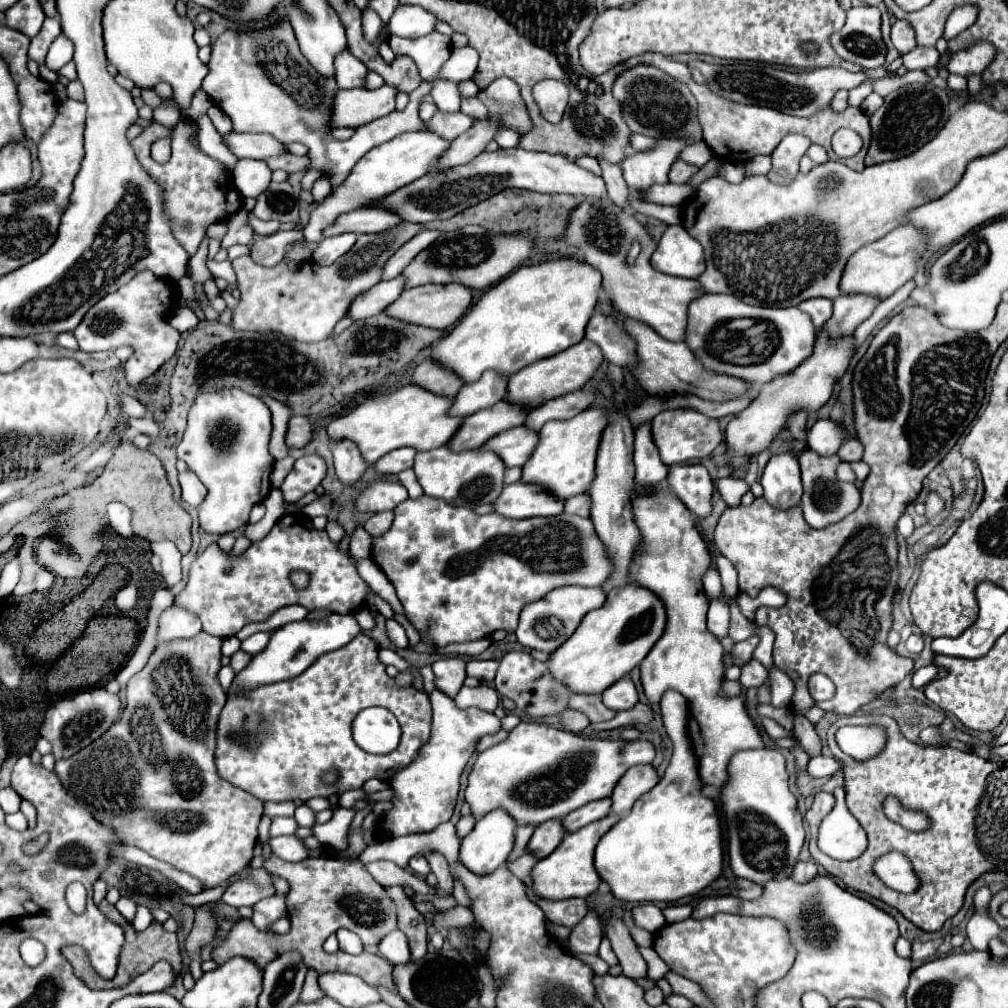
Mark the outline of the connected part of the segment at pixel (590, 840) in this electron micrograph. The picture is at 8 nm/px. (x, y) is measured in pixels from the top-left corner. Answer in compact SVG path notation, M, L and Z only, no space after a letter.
M615 813L607 815L605 819L593 821L587 827L581 827L581 831L575 831L573 835L565 835L565 839L561 841L561 845L545 859L541 859L535 867L533 867L533 887L537 891L537 895L545 897L545 899L569 899L569 897L586 898L597 891L601 877L595 869L595 847L599 843L599 839L619 821L619 817Z

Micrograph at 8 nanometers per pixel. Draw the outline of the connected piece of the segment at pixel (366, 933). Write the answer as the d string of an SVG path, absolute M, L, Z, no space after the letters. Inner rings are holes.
M269 855L263 867L269 873L275 873L289 881L291 891L287 893L287 911L291 919L291 931L285 935L267 935L257 931L257 927L249 919L239 919L227 939L213 949L211 957L217 965L225 963L233 955L245 955L259 963L259 967L265 967L269 959L275 959L281 955L281 951L301 951L307 967L317 969L317 973L325 971L345 971L359 975L365 983L373 987L387 987L395 991L391 981L393 965L379 955L363 951L361 955L349 955L345 951L337 951L333 955L323 951L325 939L335 933L337 929L345 927L353 933L357 933L363 941L363 945L379 945L379 941L389 933L397 929L397 913L391 897L387 895L387 889L379 885L359 861L343 861L333 857L309 857L305 861L289 863L279 859L277 855ZM357 921L357 923L355 923Z

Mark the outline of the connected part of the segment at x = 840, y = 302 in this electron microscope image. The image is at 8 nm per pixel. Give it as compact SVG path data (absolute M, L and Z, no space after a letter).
M839 295L833 307L833 319L821 327L827 331L833 339L841 335L853 335L855 327L871 317L875 307L881 303L879 297L873 295Z

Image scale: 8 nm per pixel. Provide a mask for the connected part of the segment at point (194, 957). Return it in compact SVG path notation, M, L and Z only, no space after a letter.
M205 905L203 909L197 909L197 911L195 911L193 929L191 929L191 933L189 933L187 941L185 941L185 955L187 955L187 959L189 959L189 969L191 969L191 975L193 975L195 981L203 975L199 953L201 953L201 949L203 949L207 943L211 943L213 933L215 933L213 909Z

